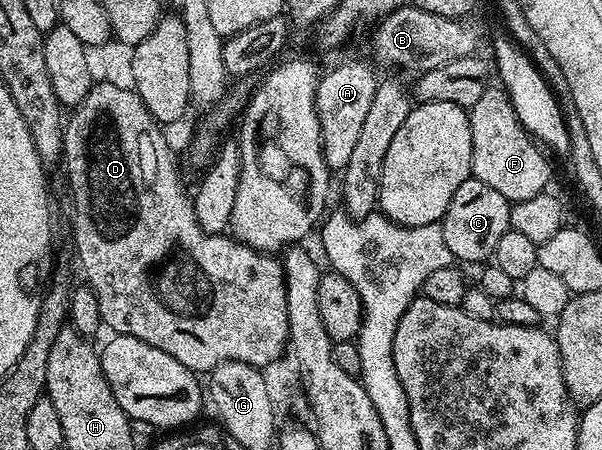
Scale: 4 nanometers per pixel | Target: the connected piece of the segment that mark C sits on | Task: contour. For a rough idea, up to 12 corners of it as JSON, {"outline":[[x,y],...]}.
{"outline":[[470,175],[439,222],[458,262],[488,262],[510,204]]}

